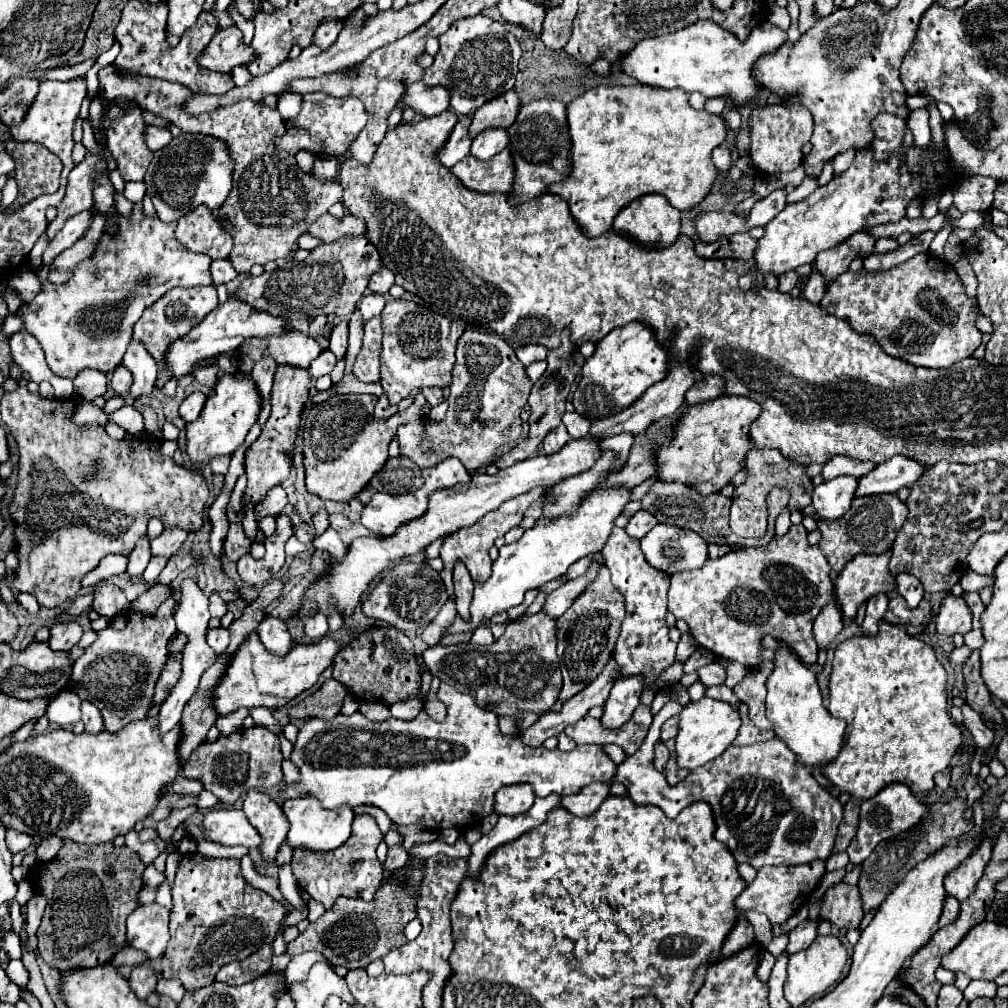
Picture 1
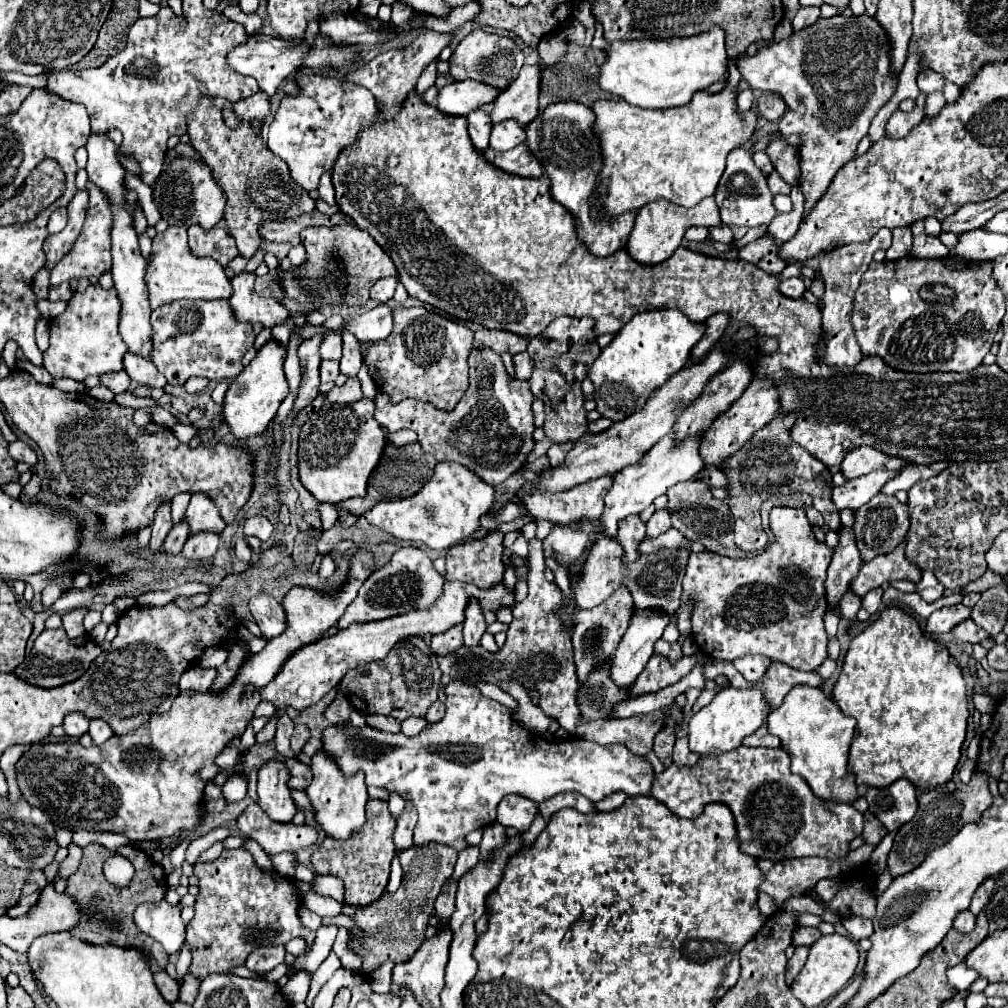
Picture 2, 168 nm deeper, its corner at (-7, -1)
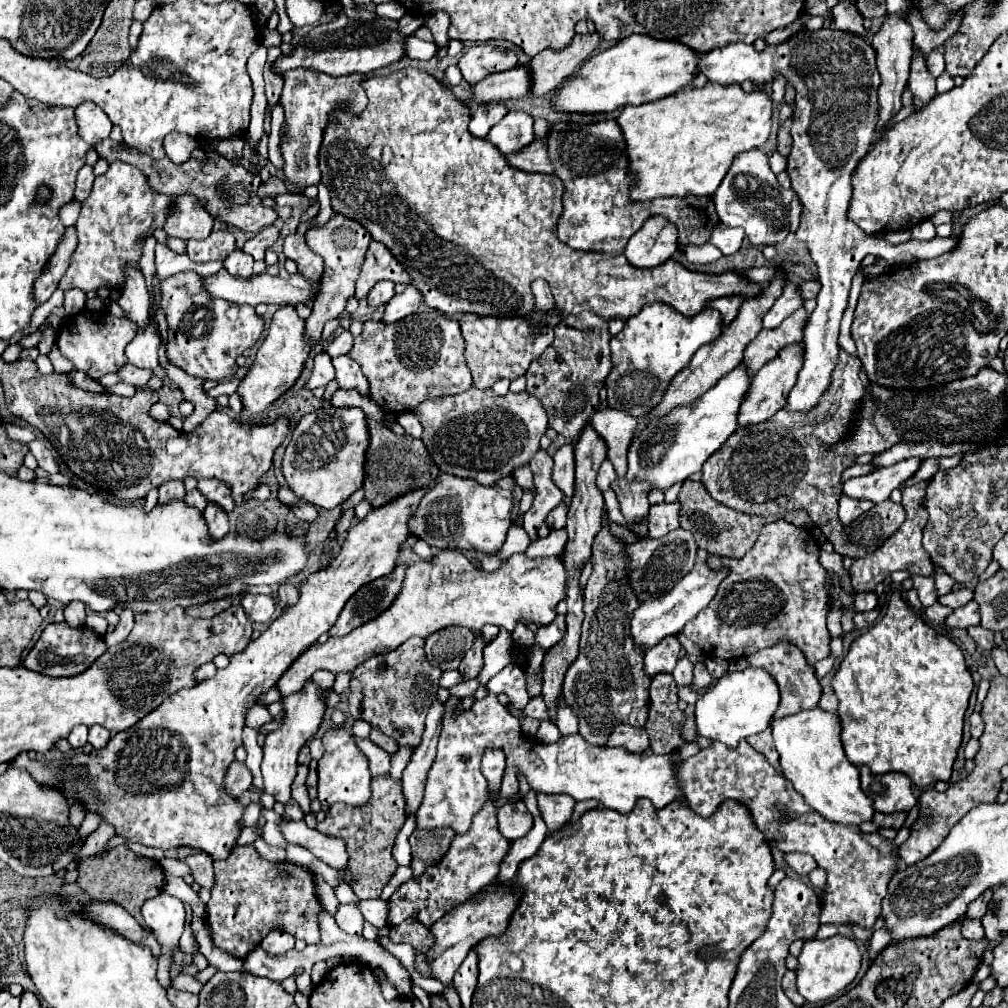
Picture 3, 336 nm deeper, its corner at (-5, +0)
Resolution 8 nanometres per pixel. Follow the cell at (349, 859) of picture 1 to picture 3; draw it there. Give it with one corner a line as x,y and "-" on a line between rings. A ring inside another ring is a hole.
383,774
373,778
373,794
371,800
359,808
349,806
349,804
333,804
329,812
325,814
325,820
317,824
317,830
343,838
347,842
347,848
351,852
351,872
355,874
355,884
353,892
359,896
359,900
367,898
379,898
383,886
391,880
391,876
397,870
397,862
391,854
395,838
407,820
405,816
405,796
403,796
403,786
401,780
395,780
391,774

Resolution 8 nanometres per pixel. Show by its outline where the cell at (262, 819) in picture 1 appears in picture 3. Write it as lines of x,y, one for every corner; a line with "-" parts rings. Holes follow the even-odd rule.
309,680
301,692
297,694
289,694
281,698
283,704
283,724
267,734
265,738
265,746
263,746
263,762
261,762
261,772
265,778
265,792
273,794
277,802
287,804
291,800
291,782
297,774
297,754
299,750
317,734
321,722
323,722
323,714
325,714
325,694
329,690
321,688
319,684
315,684
313,680

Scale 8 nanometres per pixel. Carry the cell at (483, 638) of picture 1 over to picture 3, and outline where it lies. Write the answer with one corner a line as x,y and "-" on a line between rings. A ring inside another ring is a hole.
623,724
623,726
615,728
607,746
621,746
631,754
641,754
649,748
649,738
647,738
645,728
633,728
633,726

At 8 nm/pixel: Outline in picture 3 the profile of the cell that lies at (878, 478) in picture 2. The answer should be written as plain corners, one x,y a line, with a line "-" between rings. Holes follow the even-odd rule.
909,458
903,462
897,462
887,468
879,468
867,476
849,478
843,484
843,494
851,498
863,498
871,502
885,502
889,500
891,492
899,488
905,480
909,480
921,466
921,458

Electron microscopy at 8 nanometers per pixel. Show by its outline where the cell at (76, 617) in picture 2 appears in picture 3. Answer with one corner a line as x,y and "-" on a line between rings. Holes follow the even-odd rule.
71,602
65,606
65,622
73,628
85,624
85,604
83,602

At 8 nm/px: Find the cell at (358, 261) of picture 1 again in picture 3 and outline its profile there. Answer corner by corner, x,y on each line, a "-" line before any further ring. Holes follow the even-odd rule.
373,240
357,280
355,296
365,298
369,294
369,288
373,288
379,280
391,280
395,284
411,284
411,276
405,270
405,266
397,262
397,258
385,248
385,244

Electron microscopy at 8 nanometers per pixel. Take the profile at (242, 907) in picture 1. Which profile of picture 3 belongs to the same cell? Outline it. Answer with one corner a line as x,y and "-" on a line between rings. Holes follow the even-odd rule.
235,846
227,860
215,860
215,888
207,904
207,926
215,946
227,954
247,956
263,936
281,926
307,944
319,942
319,914
323,906
315,894
315,876
311,870
291,862
269,862
253,846

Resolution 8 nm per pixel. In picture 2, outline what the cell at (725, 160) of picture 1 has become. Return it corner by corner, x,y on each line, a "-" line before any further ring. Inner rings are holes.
743,147
733,149
727,155
727,167
725,173
719,181
715,201
719,205
721,221
727,225
747,225
747,227
757,227
757,225
769,225
771,219
775,217
775,207
771,203
773,195
767,189
767,179
761,175
761,171
755,167
751,153

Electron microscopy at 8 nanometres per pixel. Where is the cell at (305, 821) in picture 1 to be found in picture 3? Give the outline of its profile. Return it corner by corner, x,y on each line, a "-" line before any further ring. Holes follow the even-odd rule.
333,728
323,736
325,754
319,760
319,802
323,806
331,806
335,802
345,802
351,806
361,806
371,796
371,772
365,754
355,744
353,736
345,728

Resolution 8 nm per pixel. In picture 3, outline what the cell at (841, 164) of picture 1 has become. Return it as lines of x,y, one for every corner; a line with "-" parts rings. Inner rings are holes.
915,8
909,12
909,24
913,26
913,32
915,32
915,38
913,38
913,44
919,44
919,48
923,48
923,52
931,52
933,48
941,46
951,34
955,34
955,30
959,30
961,26
961,20
963,20
963,8
951,16
951,20
937,32
933,32
931,28
927,28
927,24
921,20
921,14
915,12

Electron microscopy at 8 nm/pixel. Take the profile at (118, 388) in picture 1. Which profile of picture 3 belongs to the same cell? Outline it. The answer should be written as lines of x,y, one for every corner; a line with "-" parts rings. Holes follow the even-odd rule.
147,320
147,324
139,330
139,334
127,344
125,354
131,364
139,368
151,368
155,370
159,366
159,328
153,320

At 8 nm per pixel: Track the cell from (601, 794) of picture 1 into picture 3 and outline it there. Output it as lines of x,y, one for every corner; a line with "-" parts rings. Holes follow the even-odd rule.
537,794
537,800
539,800
539,814
551,832
563,828
565,822
571,820
575,806
575,800
571,800
571,796

